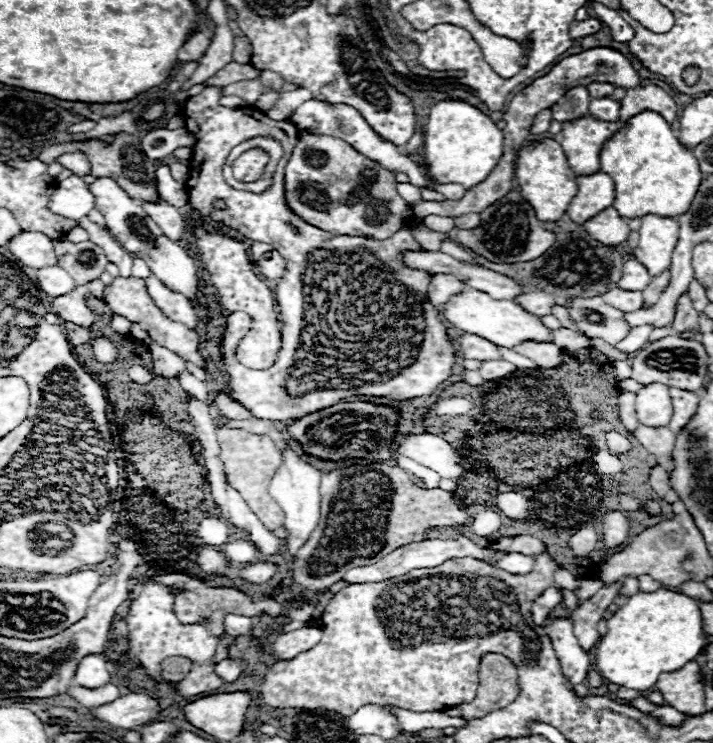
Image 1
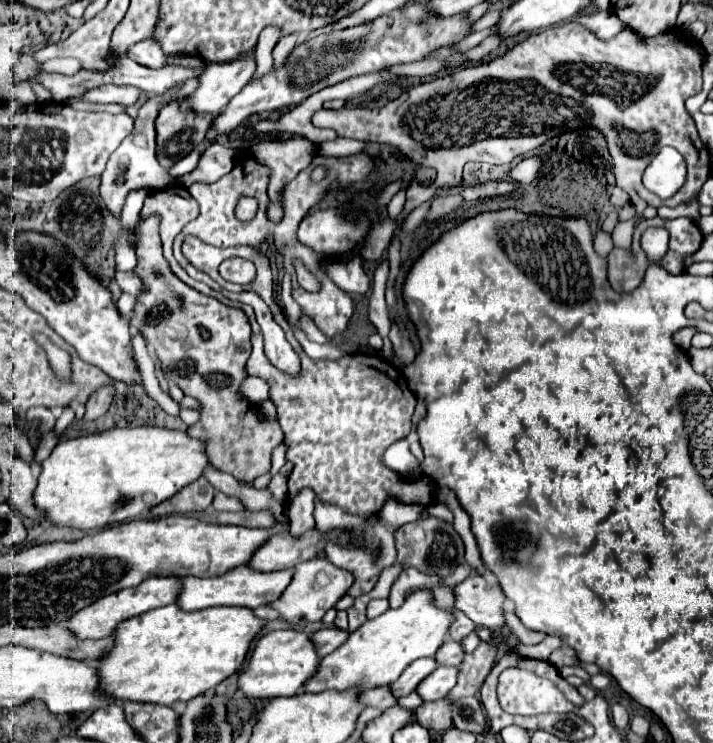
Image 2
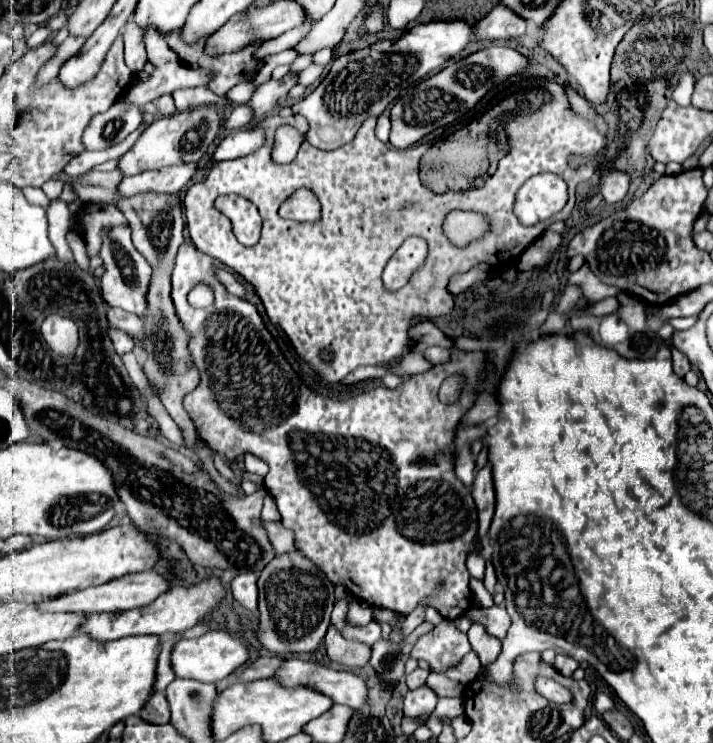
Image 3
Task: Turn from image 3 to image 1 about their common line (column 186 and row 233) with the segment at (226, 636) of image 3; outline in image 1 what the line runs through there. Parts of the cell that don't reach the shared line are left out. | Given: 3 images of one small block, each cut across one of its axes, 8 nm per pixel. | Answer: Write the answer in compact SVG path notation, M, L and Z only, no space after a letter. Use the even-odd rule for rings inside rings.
M656 214L642 216L642 226L638 230L640 242L634 250L636 260L640 260L652 276L670 268L670 258L678 242L678 222L674 218L664 218Z

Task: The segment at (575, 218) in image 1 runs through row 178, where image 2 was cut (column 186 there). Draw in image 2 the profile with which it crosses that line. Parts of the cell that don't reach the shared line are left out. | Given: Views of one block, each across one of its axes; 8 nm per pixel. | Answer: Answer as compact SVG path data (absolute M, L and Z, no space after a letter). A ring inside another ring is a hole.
M246 566L232 568L232 572L224 572L224 576L214 576L214 578L192 578L184 576L182 580L182 590L180 598L176 604L180 610L190 612L190 610L204 610L210 606L244 606L244 608L258 608L274 602L288 582L292 580L292 570L280 570L280 572L256 572Z

